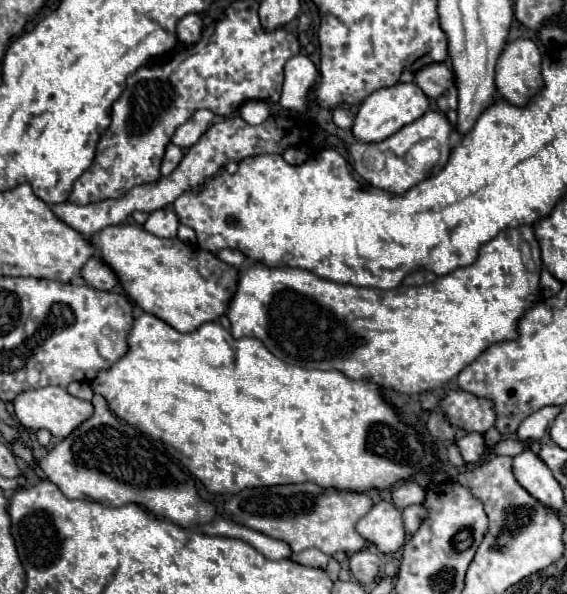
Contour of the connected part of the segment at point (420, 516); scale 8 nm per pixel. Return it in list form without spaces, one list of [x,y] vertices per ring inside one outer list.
[[[420,504],[416,506],[408,506],[406,510],[402,510],[402,520],[404,520],[404,530],[406,530],[406,536],[412,536],[420,522],[424,520],[424,508]]]

